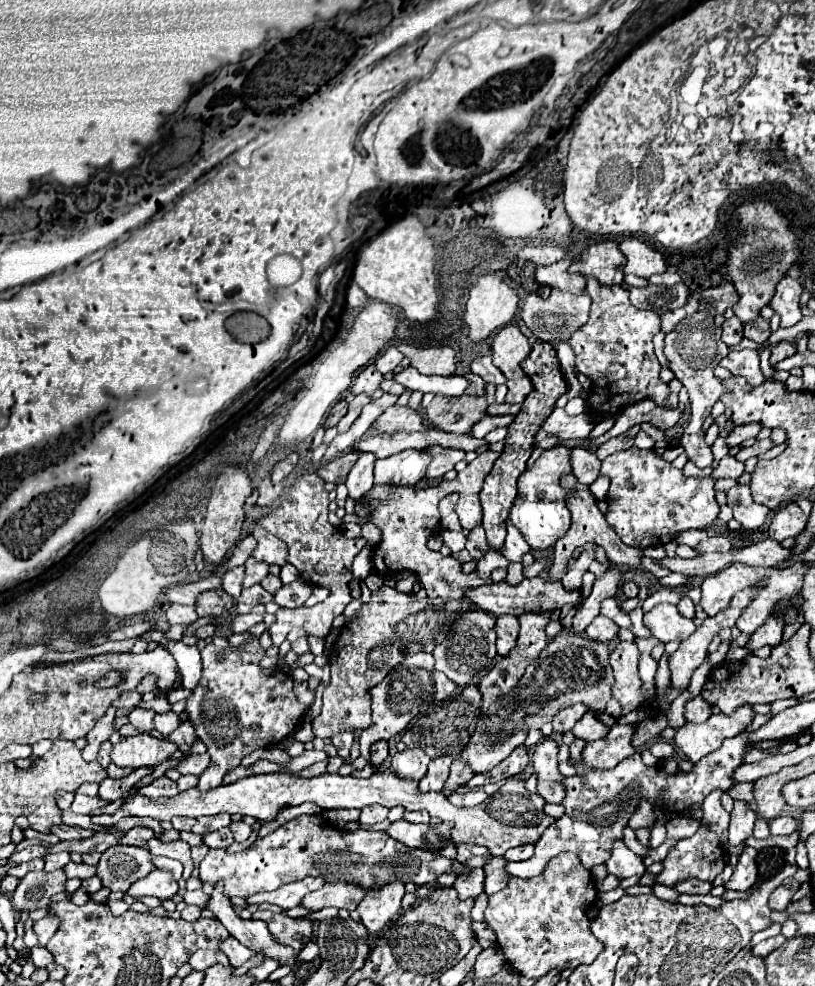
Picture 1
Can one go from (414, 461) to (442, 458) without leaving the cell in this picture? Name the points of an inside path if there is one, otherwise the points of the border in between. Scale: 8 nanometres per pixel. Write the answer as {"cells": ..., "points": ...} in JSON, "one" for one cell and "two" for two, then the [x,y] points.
{"cells":"two","points":[[421,450],[421,452],[427,453],[431,457],[430,464],[426,469],[425,477]]}

